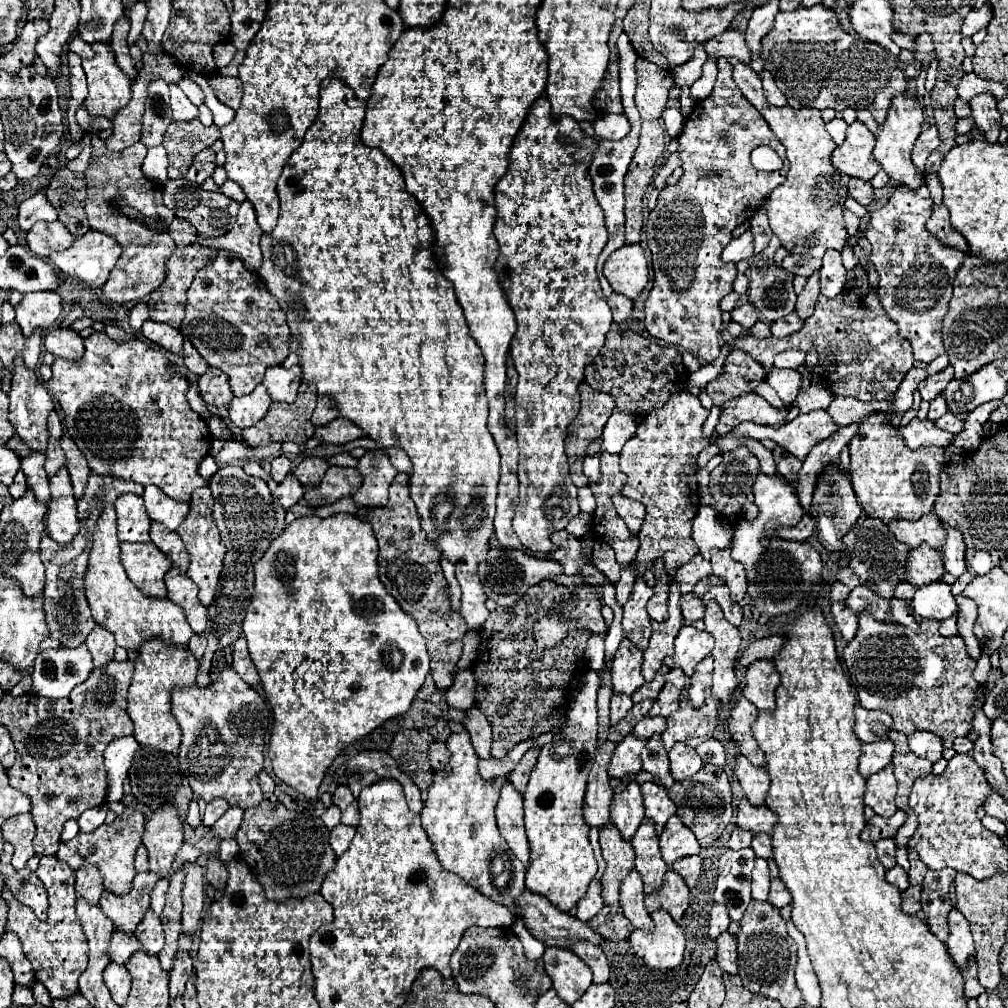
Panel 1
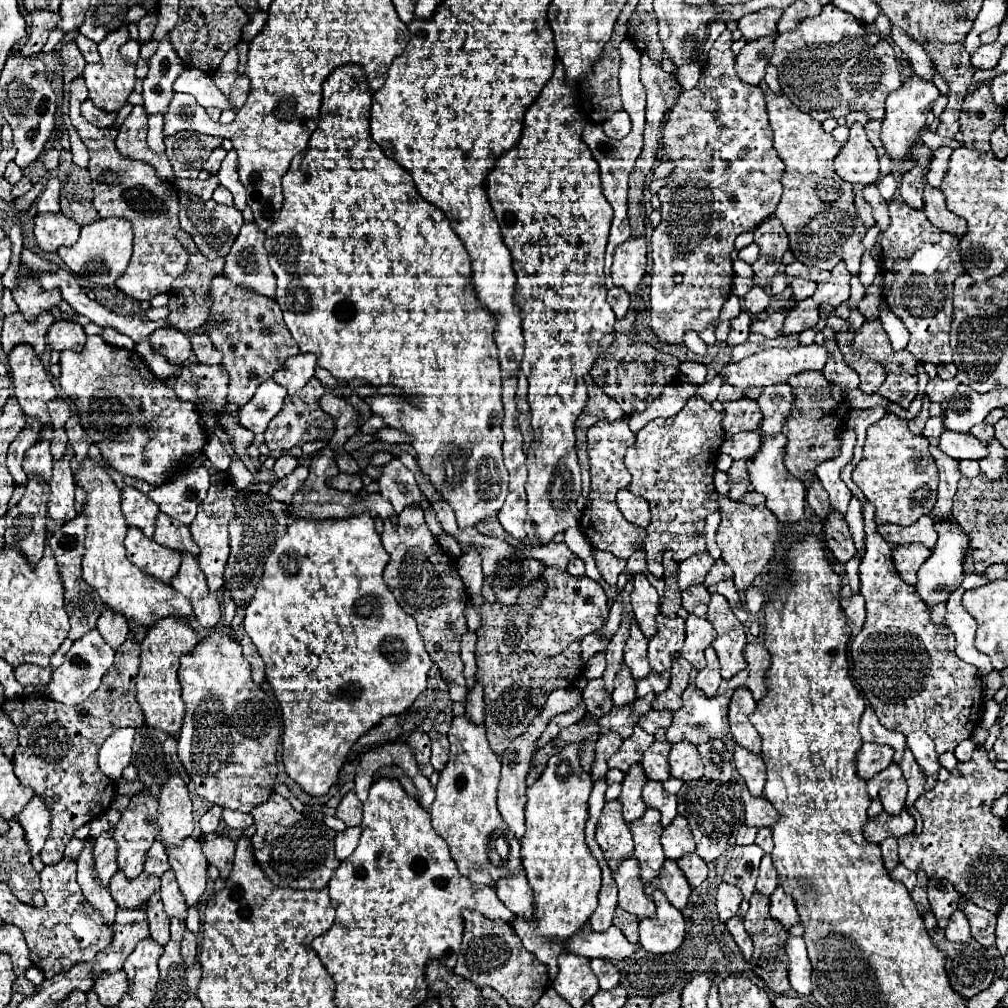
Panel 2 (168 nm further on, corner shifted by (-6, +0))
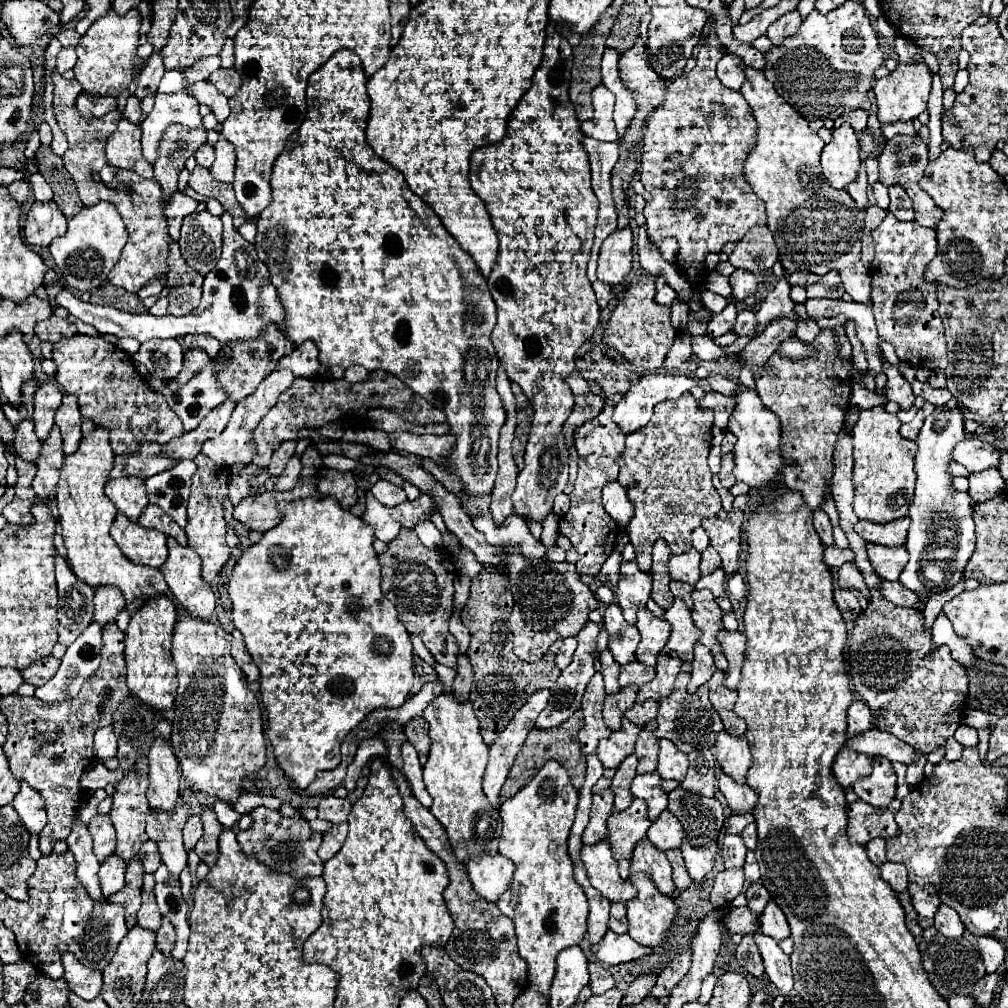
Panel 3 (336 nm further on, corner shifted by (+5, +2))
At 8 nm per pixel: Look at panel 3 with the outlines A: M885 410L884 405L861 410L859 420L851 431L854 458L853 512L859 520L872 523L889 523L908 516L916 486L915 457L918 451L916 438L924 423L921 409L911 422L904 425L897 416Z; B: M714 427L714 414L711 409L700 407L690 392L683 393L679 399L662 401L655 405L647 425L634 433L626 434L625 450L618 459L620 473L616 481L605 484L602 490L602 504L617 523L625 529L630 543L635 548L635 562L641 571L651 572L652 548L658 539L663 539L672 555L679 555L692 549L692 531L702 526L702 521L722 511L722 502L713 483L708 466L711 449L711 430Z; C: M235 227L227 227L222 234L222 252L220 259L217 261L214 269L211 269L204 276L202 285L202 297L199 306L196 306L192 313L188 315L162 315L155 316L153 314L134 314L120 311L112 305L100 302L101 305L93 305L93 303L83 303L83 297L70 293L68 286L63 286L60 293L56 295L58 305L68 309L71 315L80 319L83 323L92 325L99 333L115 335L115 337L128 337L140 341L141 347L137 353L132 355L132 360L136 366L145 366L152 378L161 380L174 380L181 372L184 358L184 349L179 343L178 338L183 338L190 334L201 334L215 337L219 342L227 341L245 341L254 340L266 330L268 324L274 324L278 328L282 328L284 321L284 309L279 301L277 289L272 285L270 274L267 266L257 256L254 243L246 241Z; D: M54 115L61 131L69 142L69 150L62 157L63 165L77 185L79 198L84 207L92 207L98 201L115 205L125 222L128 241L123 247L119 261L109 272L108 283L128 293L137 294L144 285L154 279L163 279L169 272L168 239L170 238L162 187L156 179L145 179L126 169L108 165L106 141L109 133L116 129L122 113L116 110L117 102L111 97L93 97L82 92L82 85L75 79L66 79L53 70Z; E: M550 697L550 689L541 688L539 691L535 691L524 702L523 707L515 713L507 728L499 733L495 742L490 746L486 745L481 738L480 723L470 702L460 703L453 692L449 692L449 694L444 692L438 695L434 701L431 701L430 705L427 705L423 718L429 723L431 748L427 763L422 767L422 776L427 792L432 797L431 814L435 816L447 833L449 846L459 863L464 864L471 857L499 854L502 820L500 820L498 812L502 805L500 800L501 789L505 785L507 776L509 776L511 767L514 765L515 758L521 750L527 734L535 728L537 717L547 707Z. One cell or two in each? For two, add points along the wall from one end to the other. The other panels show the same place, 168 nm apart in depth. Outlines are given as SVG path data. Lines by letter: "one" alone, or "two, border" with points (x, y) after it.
A: two, border (901, 423), (898, 428), (899, 433), (905, 438), (915, 440)
B: two, border (616, 481), (626, 490), (627, 497), (633, 506), (633, 514), (625, 528)
C: two, border (177, 339), (151, 337), (142, 343)
D: two, border (82, 92), (76, 97), (74, 104), (83, 117), (99, 117), (115, 110)
E: two, border (488, 746), (487, 763), (481, 779), (481, 788), (486, 799), (497, 812)

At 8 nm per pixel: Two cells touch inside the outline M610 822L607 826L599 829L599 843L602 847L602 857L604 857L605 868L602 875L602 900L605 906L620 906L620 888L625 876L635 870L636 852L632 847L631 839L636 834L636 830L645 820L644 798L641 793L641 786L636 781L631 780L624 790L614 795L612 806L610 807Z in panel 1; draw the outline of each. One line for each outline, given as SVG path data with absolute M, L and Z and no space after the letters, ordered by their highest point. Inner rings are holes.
M631 780L622 792L614 795L609 820L617 827L621 839L631 842L636 830L645 820L644 798L641 786L636 781Z
M612 822L599 829L599 843L602 847L605 868L602 875L602 900L605 906L620 906L620 888L625 876L635 870L636 852L631 842L621 839L621 834Z

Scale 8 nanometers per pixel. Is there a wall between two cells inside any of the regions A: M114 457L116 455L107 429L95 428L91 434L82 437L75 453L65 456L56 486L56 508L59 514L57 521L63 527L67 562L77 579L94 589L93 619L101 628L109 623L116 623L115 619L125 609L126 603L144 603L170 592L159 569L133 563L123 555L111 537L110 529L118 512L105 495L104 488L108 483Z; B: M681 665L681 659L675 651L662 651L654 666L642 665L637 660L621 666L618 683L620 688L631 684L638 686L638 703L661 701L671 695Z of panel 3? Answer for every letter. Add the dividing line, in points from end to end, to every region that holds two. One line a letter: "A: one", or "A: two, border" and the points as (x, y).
A: two, border (94, 589), (104, 585), (114, 586), (126, 602)
B: two, border (654, 665), (654, 677), (645, 684), (638, 686)

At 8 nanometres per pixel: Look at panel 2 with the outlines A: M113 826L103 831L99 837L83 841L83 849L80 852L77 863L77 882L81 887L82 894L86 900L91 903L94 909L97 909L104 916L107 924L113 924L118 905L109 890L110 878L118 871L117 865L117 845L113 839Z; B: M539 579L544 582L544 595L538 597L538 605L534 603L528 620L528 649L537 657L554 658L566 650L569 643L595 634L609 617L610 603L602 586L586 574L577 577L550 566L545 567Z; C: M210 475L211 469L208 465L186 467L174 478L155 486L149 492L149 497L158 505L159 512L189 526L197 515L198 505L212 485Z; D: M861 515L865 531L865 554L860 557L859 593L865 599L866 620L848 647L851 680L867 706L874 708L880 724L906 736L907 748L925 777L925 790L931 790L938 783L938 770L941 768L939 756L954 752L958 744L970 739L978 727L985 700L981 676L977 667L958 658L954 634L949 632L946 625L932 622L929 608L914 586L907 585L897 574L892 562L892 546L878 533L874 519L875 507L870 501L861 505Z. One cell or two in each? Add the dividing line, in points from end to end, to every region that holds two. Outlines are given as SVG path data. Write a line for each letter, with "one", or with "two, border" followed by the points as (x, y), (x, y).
A: two, border (95, 838), (92, 849), (94, 867), (98, 878), (108, 886)
B: one
C: one
D: two, border (907, 736), (912, 730), (917, 728), (923, 730), (933, 741), (935, 751), (939, 755)

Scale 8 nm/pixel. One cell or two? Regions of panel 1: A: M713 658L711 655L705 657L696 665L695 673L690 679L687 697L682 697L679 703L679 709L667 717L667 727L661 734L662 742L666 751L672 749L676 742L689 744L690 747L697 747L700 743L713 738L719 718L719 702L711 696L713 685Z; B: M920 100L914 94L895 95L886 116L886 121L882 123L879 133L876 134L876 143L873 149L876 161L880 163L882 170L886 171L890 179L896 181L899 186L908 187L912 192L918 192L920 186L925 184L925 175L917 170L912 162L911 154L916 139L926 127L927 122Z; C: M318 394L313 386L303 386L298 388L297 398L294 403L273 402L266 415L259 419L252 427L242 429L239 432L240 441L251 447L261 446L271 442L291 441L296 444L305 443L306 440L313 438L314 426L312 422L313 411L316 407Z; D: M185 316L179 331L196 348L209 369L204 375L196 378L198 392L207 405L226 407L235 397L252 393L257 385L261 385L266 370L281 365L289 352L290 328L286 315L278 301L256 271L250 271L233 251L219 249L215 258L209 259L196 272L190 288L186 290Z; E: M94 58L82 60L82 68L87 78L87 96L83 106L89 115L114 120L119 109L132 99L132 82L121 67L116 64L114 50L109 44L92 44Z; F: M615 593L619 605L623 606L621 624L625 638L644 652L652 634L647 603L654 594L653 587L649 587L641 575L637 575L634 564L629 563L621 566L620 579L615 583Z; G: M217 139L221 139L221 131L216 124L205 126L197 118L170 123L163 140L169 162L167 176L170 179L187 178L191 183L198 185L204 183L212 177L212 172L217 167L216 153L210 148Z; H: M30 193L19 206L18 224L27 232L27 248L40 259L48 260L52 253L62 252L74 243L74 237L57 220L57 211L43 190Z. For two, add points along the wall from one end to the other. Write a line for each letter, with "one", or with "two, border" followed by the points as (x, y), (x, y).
A: two, border (710, 696), (700, 706), (694, 706), (688, 700), (688, 697)
B: one
C: one
D: two, border (209, 367), (219, 368), (225, 374), (234, 395)
E: one
F: two, border (637, 575), (628, 598), (622, 605)
G: two, border (209, 147), (204, 147), (193, 158), (191, 165), (185, 173), (186, 177)
H: two, border (56, 220), (38, 221), (27, 232)

